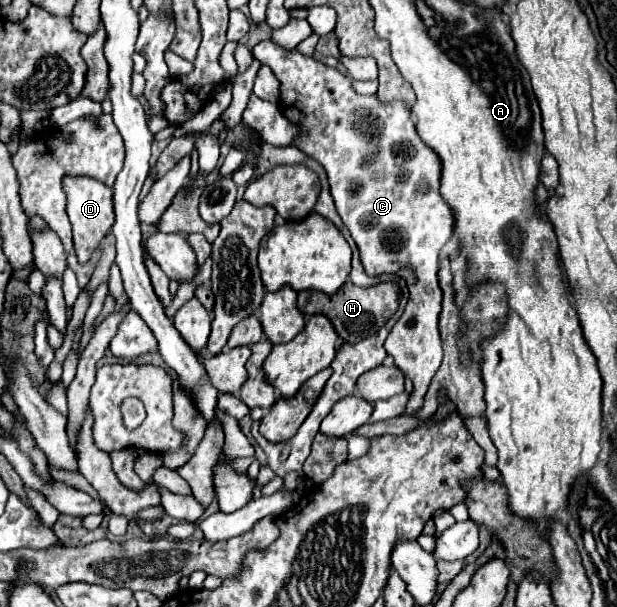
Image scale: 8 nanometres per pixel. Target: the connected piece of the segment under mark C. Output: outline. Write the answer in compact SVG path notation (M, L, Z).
M271 39L258 43L252 49L252 54L260 64L270 66L270 70L278 78L280 82L278 106L282 114L286 114L286 118L302 130L302 134L294 140L292 146L300 148L306 156L318 160L324 166L336 210L360 250L366 274L371 277L391 274L397 271L398 265L400 268L398 274L403 271L408 278L410 300L404 308L404 314L400 316L390 336L386 338L384 348L394 358L394 364L414 382L414 392L404 410L406 416L412 416L422 408L428 384L432 376L438 372L442 362L442 342L438 332L442 290L438 286L438 262L442 248L446 246L446 242L454 232L456 218L452 208L440 194L440 174L442 174L440 158L432 148L428 148L420 140L406 102L382 104L376 98L376 94L372 96L358 94L352 88L352 78L348 74L332 66L326 66L314 56L304 56L296 48L284 50Z

